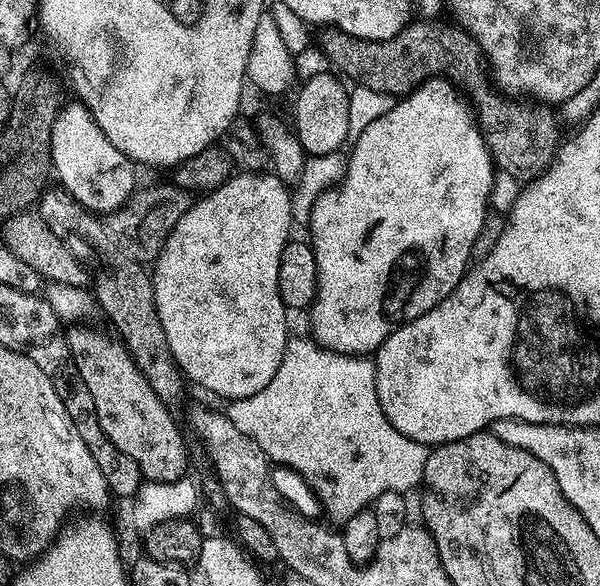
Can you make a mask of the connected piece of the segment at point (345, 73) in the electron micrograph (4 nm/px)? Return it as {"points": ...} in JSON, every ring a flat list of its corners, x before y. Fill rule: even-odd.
{"points":[[437,19,416,20,389,41,356,41,345,33,329,31,319,48,342,78,350,77,354,86,370,88,371,91,404,95,431,77,452,81,475,110,477,124,494,166,500,172,502,169,513,181,537,181,552,163,563,140,562,122,554,106,538,99,506,95,495,84,485,52,477,40,456,24,440,25,439,22]]}

